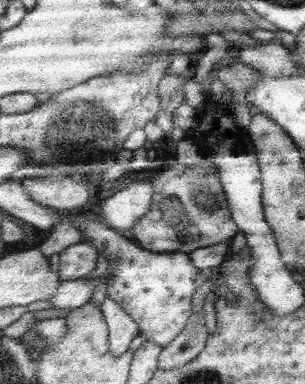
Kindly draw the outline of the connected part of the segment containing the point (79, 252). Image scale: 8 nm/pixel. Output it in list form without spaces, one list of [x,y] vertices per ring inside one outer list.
[[[79,243],[65,249],[61,255],[59,273],[63,281],[79,281],[91,275],[99,265],[99,249],[89,243]]]

